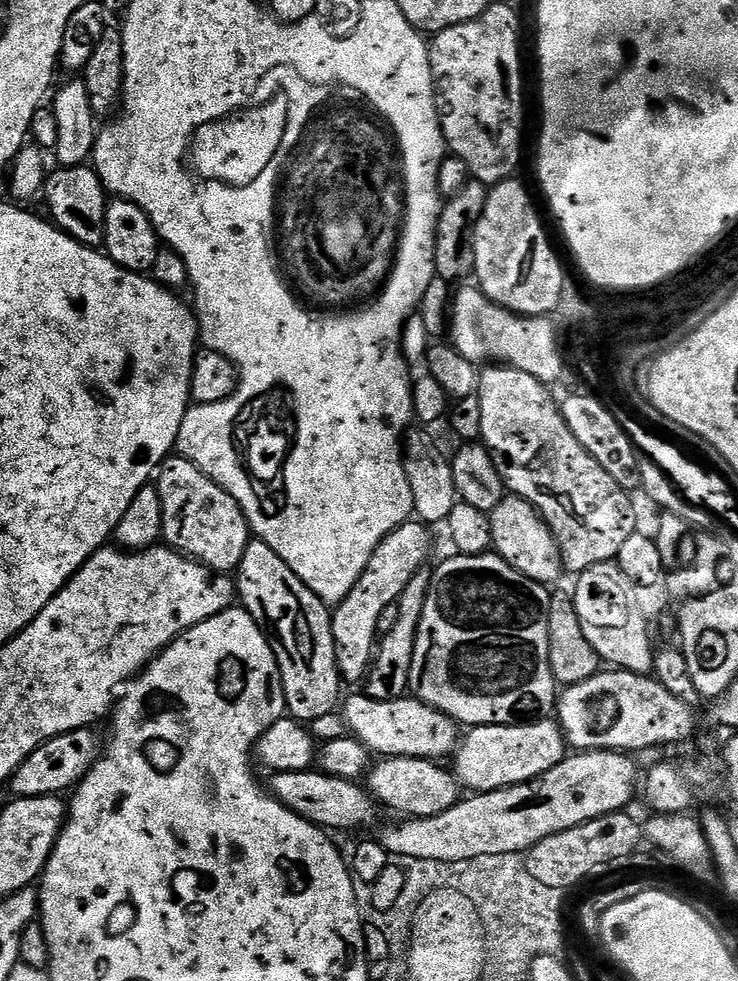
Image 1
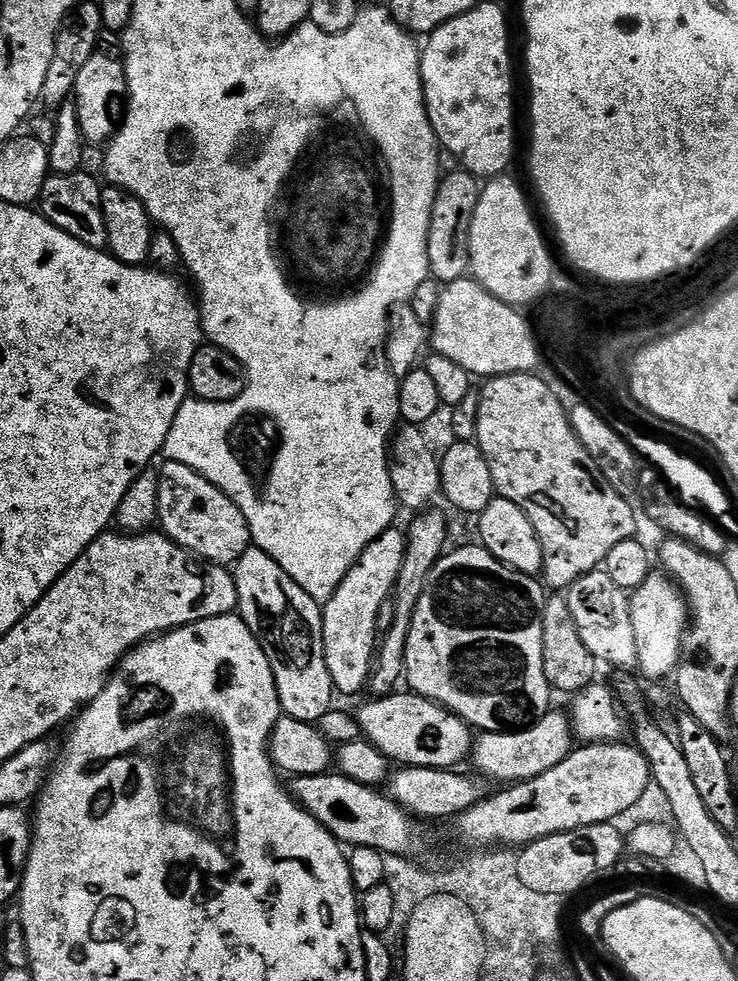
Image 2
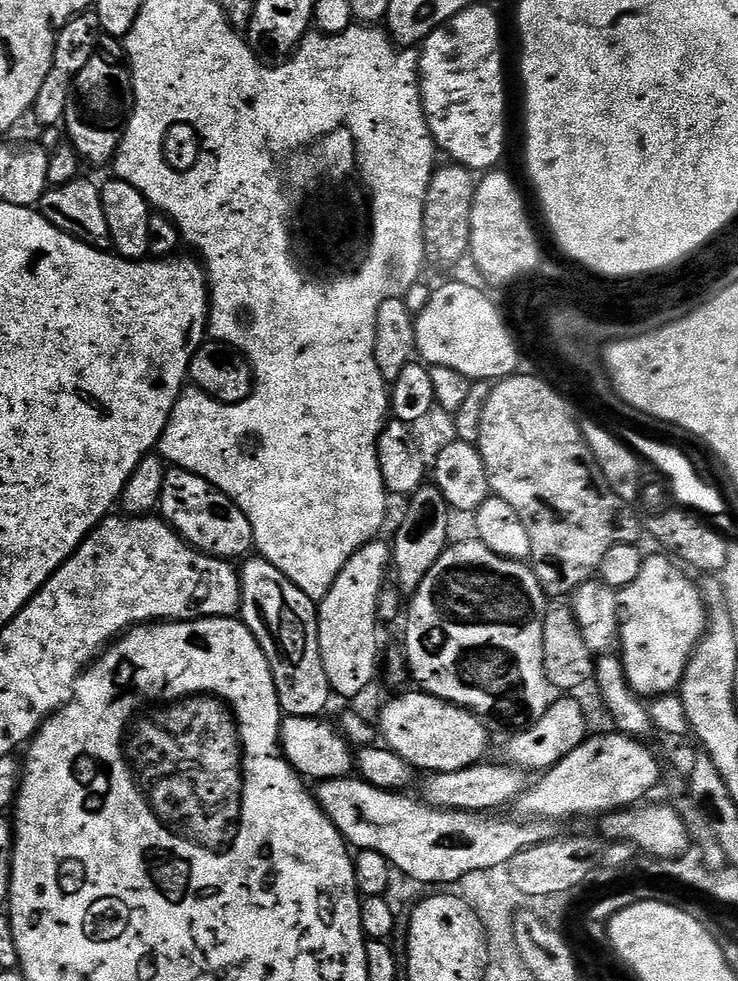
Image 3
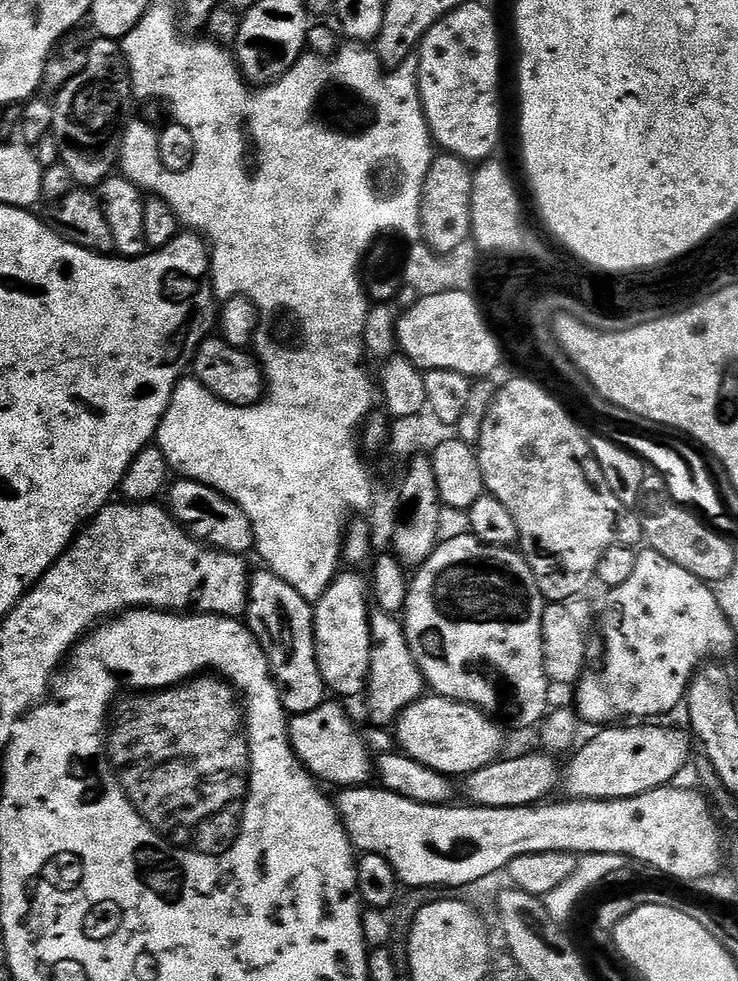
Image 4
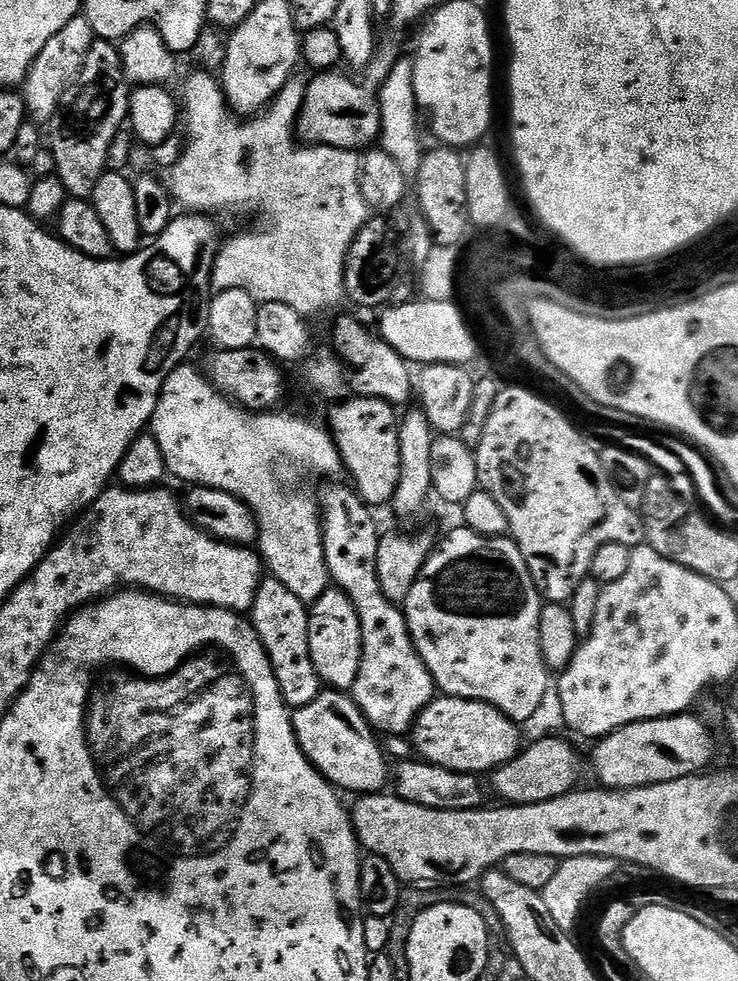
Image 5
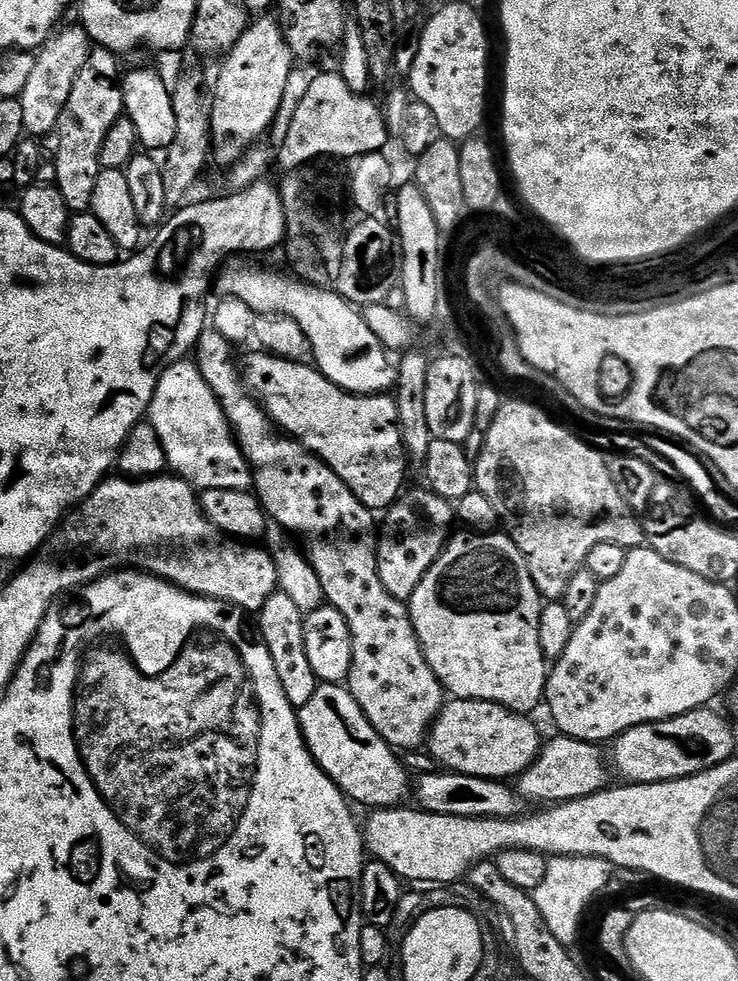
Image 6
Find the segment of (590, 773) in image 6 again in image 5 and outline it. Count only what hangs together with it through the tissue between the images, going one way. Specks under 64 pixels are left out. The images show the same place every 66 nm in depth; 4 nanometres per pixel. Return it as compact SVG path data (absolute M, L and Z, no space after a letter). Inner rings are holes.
M544 736L532 745L516 753L510 762L491 773L492 788L501 796L501 801L513 804L537 804L558 798L573 791L580 780L580 756L568 740L556 736Z

